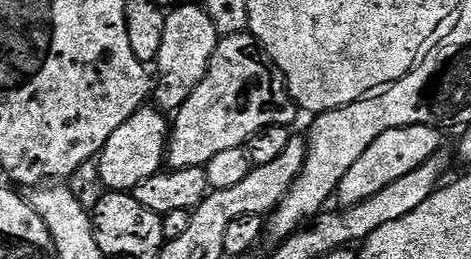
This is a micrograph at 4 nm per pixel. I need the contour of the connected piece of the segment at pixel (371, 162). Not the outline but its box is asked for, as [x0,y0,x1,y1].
[337,125,441,209]

